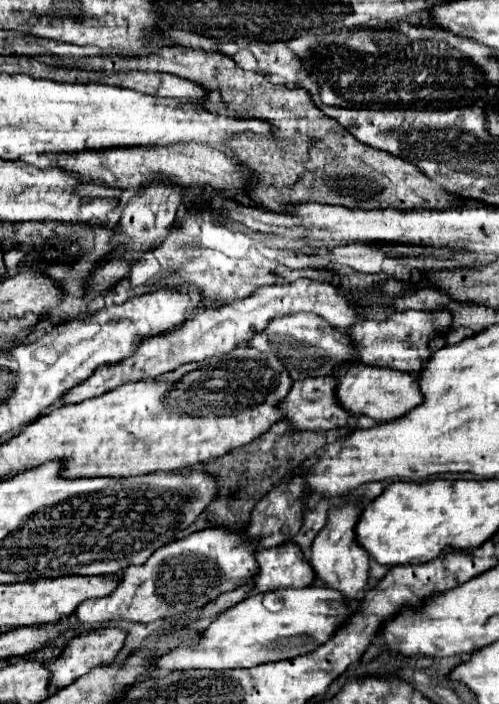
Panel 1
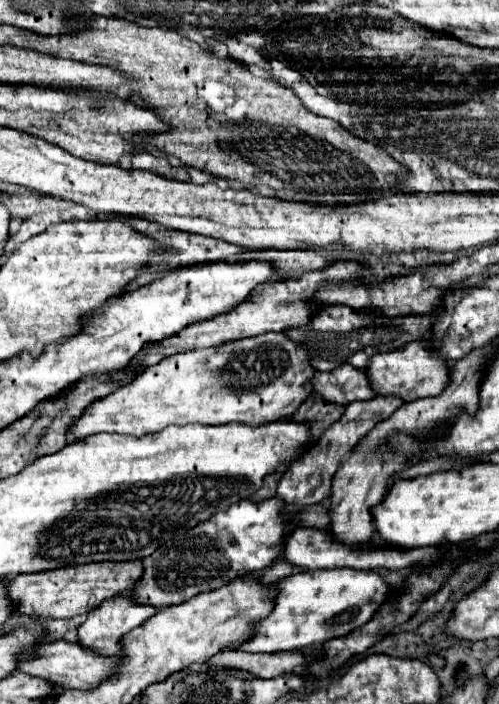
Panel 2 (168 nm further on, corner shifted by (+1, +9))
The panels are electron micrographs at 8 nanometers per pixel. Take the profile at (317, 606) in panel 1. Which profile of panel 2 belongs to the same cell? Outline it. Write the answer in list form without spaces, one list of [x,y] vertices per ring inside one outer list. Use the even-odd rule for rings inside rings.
[[[323,569],[301,571],[283,581],[277,581],[279,595],[267,619],[255,625],[251,641],[243,643],[243,651],[275,653],[275,651],[301,651],[313,643],[345,637],[365,625],[379,607],[391,597],[391,589],[377,571],[359,569]]]

